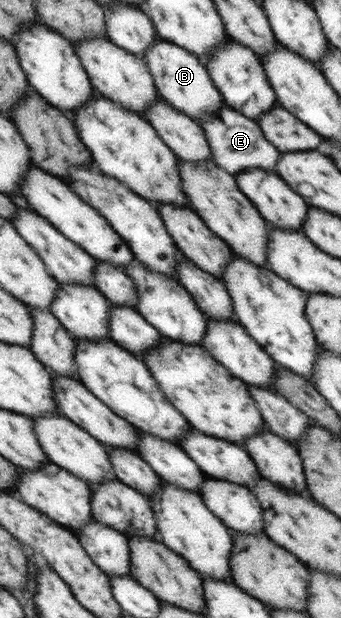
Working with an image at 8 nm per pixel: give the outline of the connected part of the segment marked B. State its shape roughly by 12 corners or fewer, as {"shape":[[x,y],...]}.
{"shape":[[156,37],[142,59],[159,96],[196,122],[226,106],[194,53]]}

